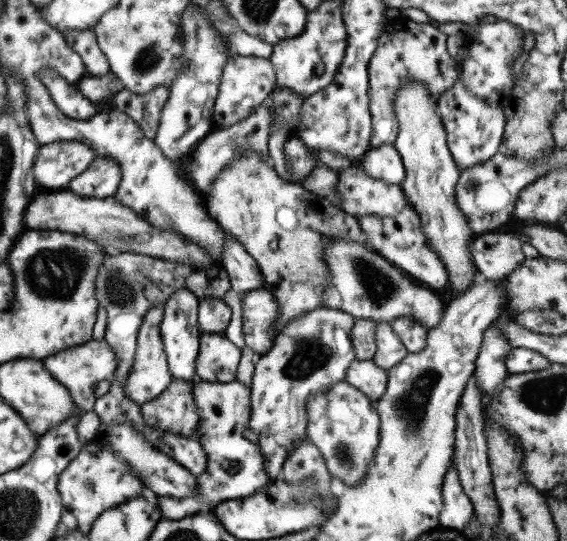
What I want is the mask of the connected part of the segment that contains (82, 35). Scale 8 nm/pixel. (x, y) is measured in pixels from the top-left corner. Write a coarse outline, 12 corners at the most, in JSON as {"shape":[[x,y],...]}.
{"shape":[[71,29],[64,37],[81,56],[86,75],[112,71],[94,29]]}

